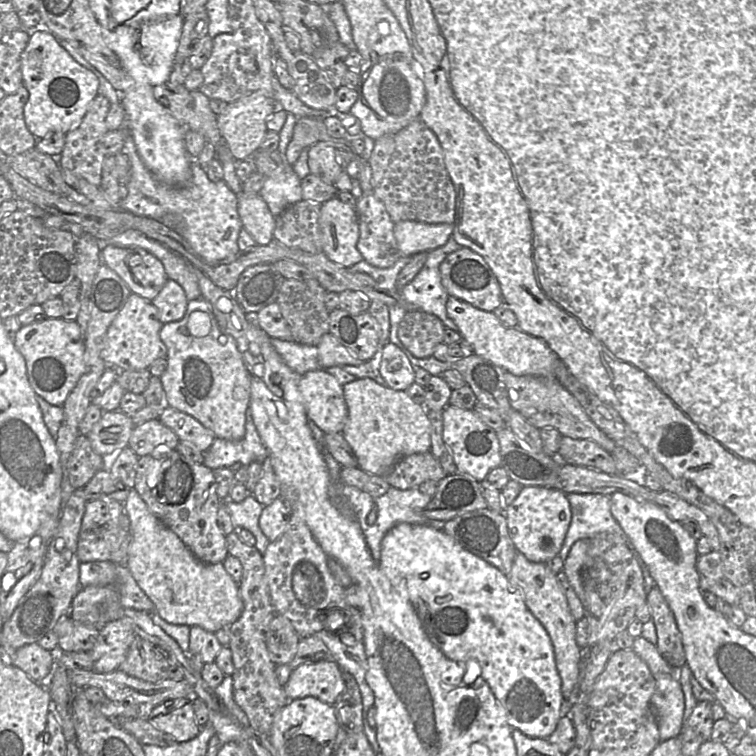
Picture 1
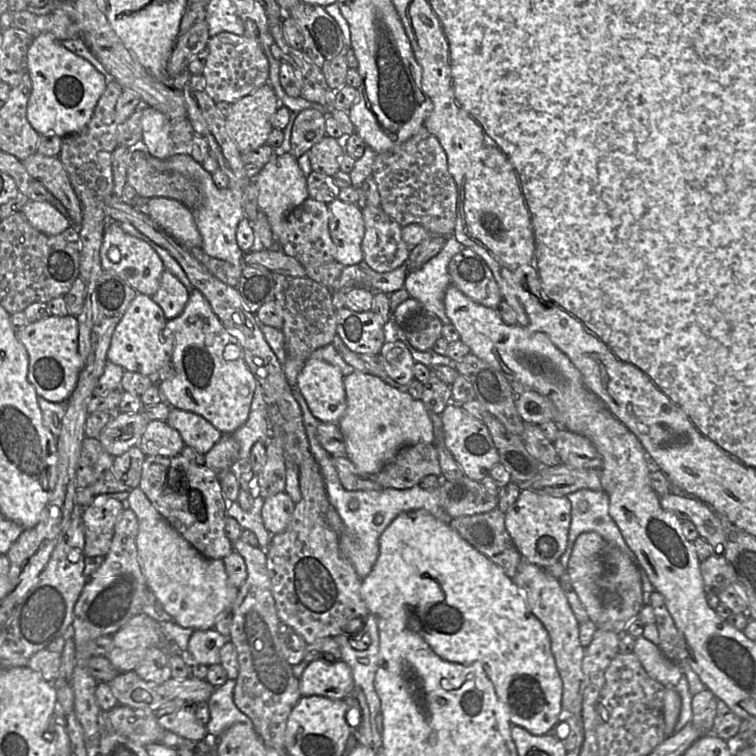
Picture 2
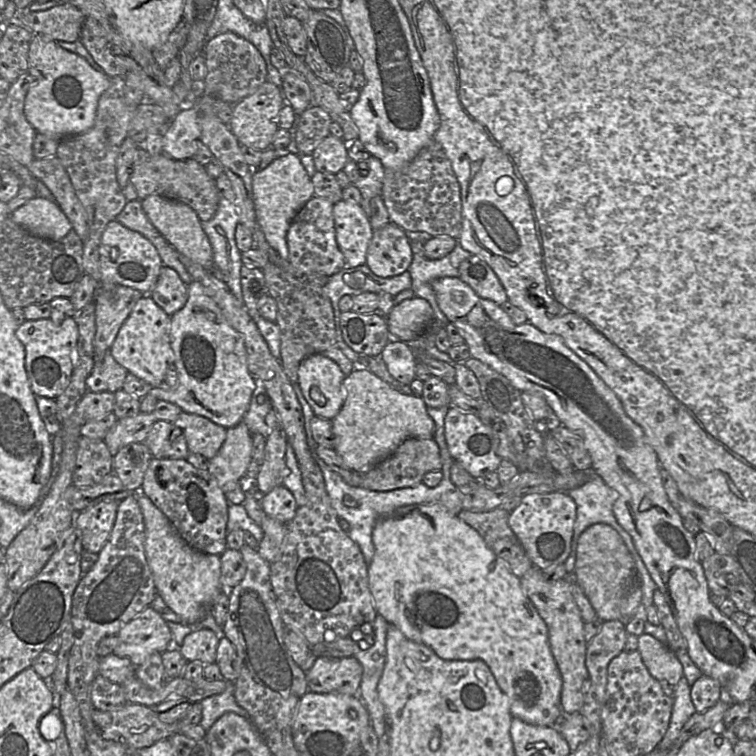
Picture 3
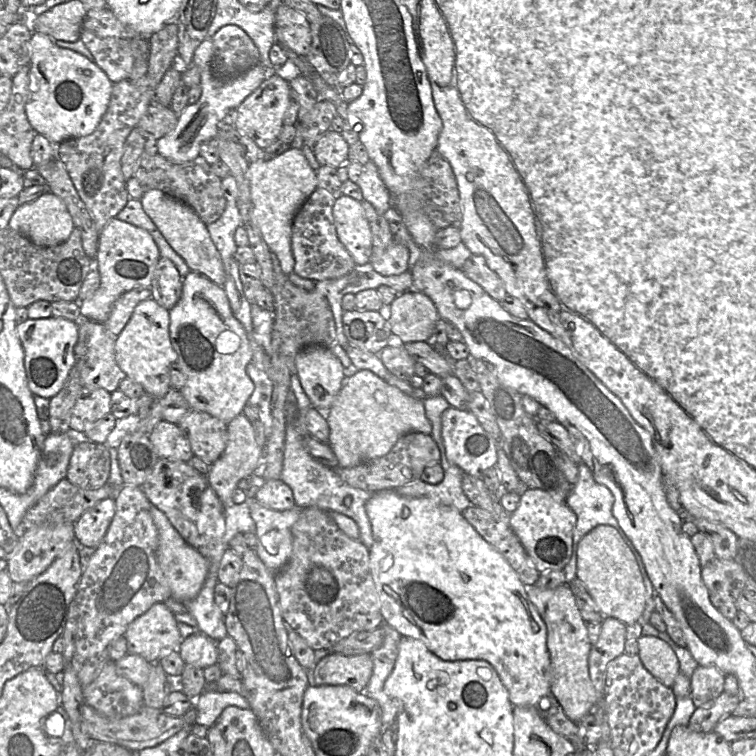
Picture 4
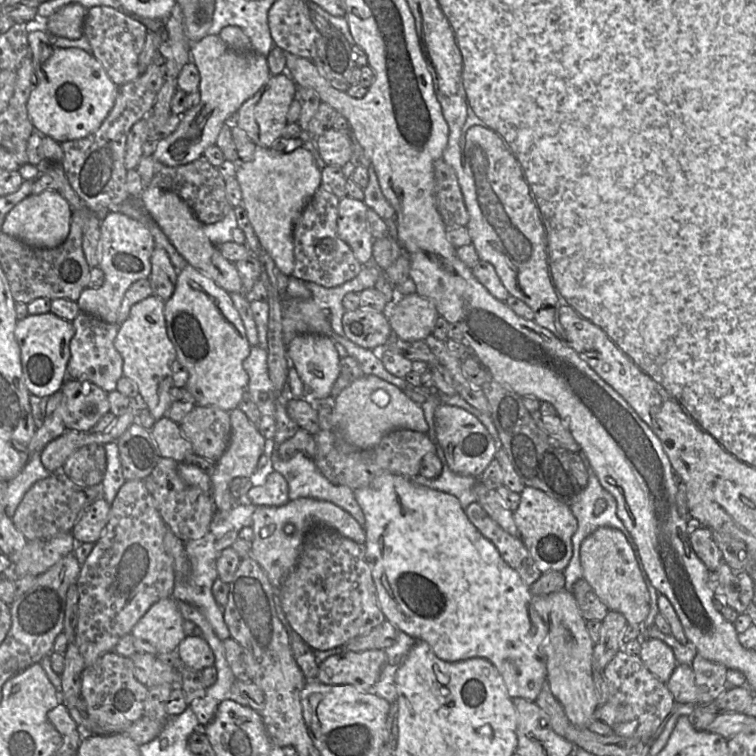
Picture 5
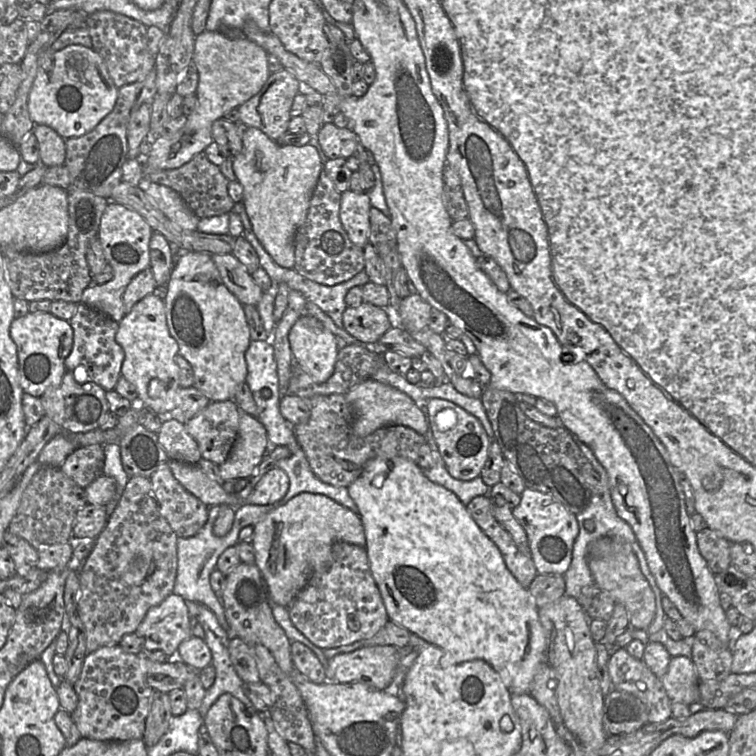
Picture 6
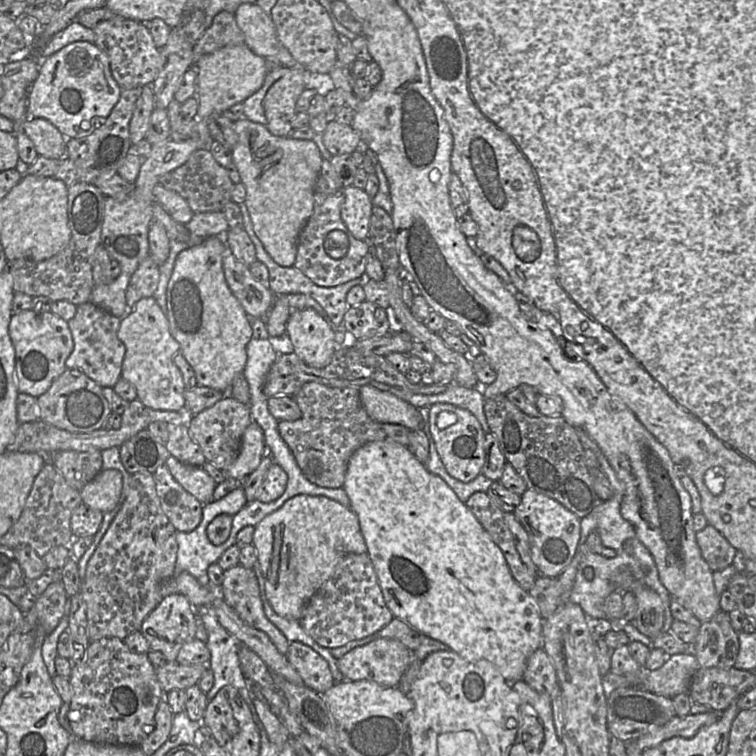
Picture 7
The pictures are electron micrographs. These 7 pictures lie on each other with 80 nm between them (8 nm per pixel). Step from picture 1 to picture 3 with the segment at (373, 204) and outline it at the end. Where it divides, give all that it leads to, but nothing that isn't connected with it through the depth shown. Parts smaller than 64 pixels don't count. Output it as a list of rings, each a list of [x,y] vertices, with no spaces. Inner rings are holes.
[[[390,222],[374,230],[369,243],[366,264],[379,277],[392,277],[405,272],[413,258],[406,232]]]

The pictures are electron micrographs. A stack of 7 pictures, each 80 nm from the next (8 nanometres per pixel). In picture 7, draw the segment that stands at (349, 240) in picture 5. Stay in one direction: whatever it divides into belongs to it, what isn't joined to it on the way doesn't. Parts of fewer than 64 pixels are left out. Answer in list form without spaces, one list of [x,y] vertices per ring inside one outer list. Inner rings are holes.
[[[351,185],[344,189],[341,218],[351,234],[364,241],[369,236],[372,199],[364,189]]]

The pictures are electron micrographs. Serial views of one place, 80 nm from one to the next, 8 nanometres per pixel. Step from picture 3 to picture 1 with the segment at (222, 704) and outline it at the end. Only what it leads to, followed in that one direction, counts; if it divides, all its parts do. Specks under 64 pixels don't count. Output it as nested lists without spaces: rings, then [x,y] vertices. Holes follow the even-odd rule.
[[[225,675],[222,683],[213,691],[226,710],[226,713],[211,710],[209,713],[209,720],[219,738],[220,747],[228,742],[245,743],[252,728],[247,715],[234,701],[232,677]]]

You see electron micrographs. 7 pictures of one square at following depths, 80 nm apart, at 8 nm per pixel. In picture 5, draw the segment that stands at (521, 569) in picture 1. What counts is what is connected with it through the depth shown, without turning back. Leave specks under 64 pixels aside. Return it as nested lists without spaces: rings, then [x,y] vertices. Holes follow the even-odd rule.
[[[565,588],[547,595],[532,596],[532,604],[547,628],[545,655],[547,681],[552,694],[563,706],[572,724],[587,727],[599,707],[592,665],[595,644],[588,633],[587,621],[582,616],[574,595]]]

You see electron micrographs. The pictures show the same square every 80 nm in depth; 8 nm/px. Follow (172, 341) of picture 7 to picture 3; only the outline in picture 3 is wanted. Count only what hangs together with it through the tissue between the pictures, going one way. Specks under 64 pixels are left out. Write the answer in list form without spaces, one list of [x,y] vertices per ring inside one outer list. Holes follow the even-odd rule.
[[[150,295],[140,298],[127,319],[122,324],[118,334],[110,347],[110,353],[115,361],[138,378],[149,383],[152,387],[159,387],[164,383],[166,373],[171,365],[175,365],[175,355],[170,342],[171,316],[158,306]],[[139,412],[133,417],[118,419],[103,439],[114,456],[122,447],[143,442],[153,424],[157,421],[151,413]]]

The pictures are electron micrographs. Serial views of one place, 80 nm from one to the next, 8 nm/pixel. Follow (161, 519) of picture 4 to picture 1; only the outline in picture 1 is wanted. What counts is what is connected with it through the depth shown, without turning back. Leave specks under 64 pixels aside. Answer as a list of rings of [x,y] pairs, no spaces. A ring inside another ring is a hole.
[[[135,488],[130,489],[124,501],[124,512],[130,522],[130,543],[126,566],[138,586],[155,605],[155,611],[172,624],[199,626],[215,633],[225,625],[233,624],[243,611],[239,584],[228,574],[224,564],[209,564],[199,560],[182,540],[147,507]]]

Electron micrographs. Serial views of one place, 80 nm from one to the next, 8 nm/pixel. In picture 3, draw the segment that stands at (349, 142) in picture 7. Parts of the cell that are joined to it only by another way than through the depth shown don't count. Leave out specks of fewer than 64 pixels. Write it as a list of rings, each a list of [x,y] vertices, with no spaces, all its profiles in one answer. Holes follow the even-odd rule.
[[[331,134],[324,138],[312,153],[316,170],[334,175],[343,170],[349,160],[347,147],[348,143]]]

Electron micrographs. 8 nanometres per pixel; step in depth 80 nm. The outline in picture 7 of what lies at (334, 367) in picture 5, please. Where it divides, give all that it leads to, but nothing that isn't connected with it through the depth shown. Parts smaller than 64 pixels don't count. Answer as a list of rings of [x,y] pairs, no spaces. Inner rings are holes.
[[[312,308],[292,310],[286,326],[293,352],[314,368],[324,368],[331,362],[335,333],[335,328]]]

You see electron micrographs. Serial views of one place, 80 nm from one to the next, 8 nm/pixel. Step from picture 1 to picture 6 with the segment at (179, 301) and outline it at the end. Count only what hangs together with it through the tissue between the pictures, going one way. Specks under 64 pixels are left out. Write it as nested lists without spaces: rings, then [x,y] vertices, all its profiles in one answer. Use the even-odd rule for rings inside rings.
[[[154,231],[150,244],[150,267],[157,286],[166,286],[174,268],[174,255],[165,236]]]

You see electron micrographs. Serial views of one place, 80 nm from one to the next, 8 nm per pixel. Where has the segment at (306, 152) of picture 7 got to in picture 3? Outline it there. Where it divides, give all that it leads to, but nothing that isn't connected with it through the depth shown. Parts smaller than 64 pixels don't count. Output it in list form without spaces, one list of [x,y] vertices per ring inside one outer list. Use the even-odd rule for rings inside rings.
[[[288,153],[272,161],[266,168],[252,176],[254,206],[258,224],[266,240],[280,257],[289,260],[288,229],[297,213],[314,196],[314,186],[298,154]]]

